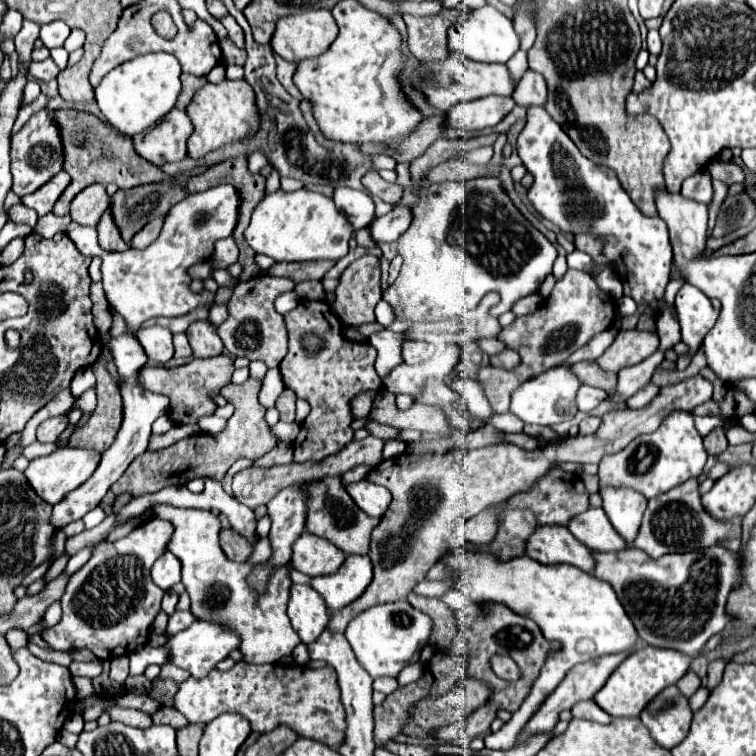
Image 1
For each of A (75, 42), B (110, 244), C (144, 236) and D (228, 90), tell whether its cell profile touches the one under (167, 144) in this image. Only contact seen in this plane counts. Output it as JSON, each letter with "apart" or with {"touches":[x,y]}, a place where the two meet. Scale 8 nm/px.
{"A":"apart","B":"apart","C":"apart","D":{"touches":[190,133]}}

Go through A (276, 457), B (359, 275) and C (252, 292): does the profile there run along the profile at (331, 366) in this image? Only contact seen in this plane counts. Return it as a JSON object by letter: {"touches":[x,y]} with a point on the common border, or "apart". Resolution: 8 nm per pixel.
{"A":{"touches":[292,453]},"B":{"touches":[336,316]},"C":{"touches":[287,339]}}

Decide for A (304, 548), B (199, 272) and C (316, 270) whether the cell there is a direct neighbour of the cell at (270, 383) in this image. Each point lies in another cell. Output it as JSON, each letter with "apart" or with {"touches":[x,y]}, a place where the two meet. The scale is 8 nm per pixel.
{"A":"apart","B":"apart","C":"apart"}

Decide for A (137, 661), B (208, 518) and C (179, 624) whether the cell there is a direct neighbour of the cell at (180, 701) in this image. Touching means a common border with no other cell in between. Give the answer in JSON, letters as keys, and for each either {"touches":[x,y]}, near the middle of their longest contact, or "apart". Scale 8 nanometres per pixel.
{"A":"apart","B":{"touches":[262,663]},"C":"apart"}

